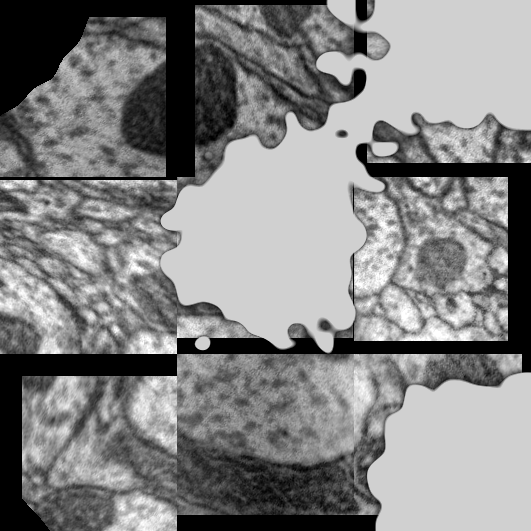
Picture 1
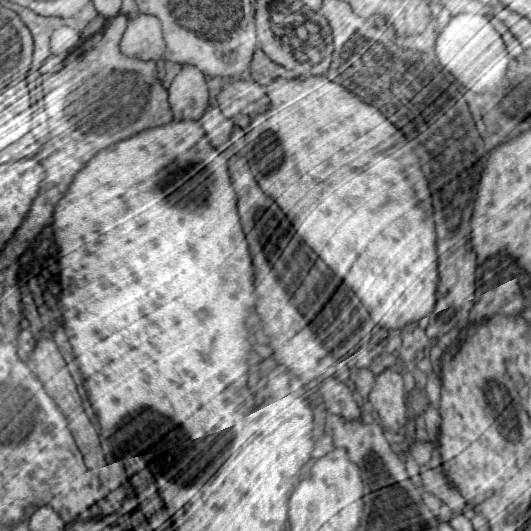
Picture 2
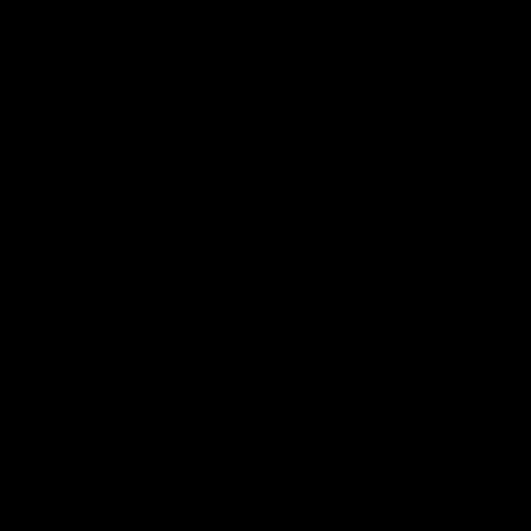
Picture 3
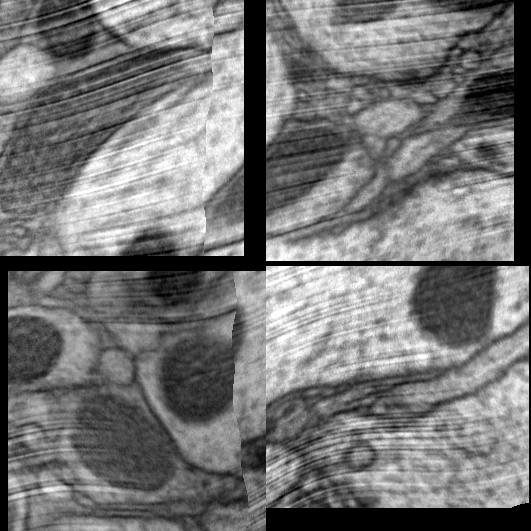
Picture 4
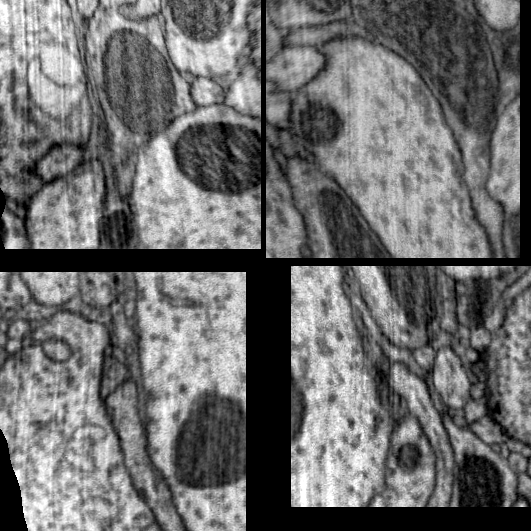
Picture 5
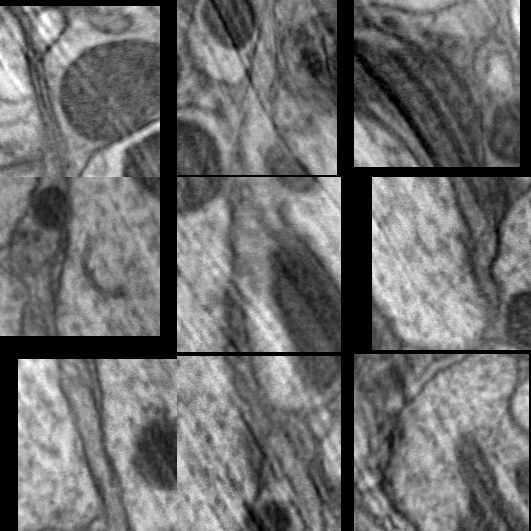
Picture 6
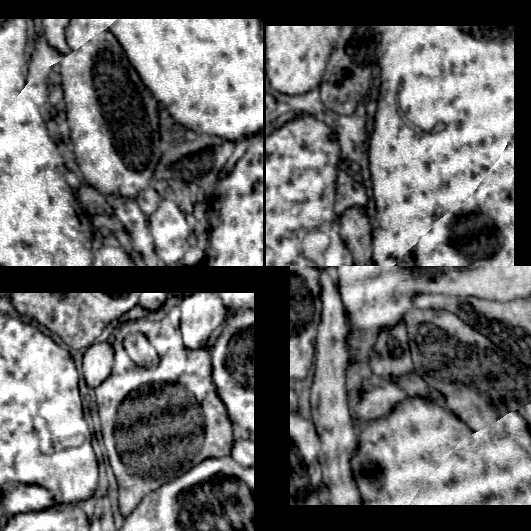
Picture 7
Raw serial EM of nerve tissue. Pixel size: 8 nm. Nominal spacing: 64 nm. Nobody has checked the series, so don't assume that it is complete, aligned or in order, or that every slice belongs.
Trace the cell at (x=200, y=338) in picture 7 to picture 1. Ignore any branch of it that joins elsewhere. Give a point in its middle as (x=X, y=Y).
(x=456, y=310)

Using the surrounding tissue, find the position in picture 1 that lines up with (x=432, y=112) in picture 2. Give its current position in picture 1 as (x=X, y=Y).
(x=241, y=490)

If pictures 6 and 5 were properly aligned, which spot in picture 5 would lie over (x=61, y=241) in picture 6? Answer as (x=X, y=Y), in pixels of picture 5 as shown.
(x=128, y=278)

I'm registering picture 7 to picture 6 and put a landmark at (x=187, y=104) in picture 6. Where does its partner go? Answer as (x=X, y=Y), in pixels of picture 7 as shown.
(x=221, y=457)

